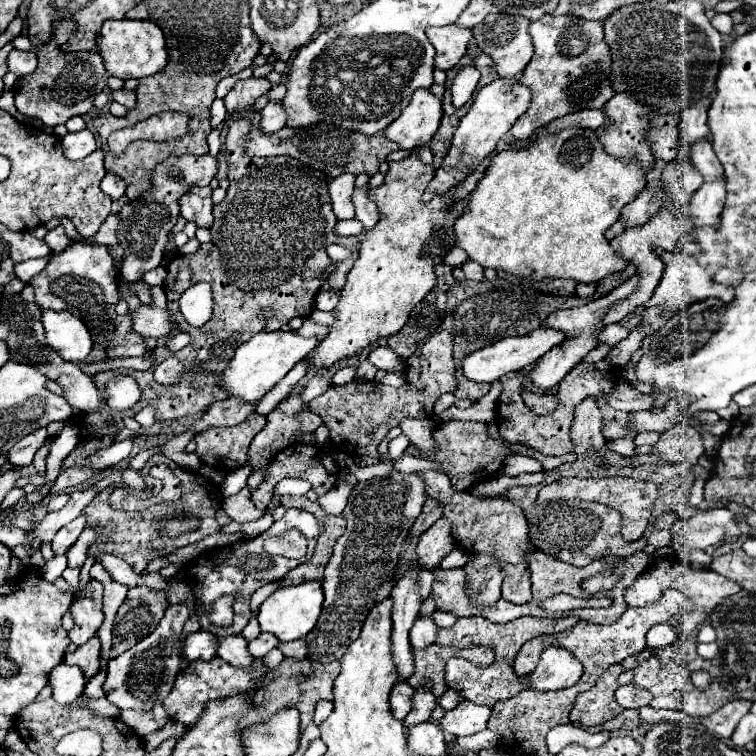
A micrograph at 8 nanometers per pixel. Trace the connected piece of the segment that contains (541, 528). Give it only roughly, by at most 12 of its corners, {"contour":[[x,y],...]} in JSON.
{"contour":[[542,485],[504,491],[538,551],[576,567],[648,545],[620,535],[620,515],[592,501],[538,503]]}

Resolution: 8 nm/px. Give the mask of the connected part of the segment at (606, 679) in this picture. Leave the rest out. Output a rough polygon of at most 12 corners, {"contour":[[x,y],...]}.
{"contour":[[618,665],[580,693],[570,721],[602,725],[622,707],[614,701]]}

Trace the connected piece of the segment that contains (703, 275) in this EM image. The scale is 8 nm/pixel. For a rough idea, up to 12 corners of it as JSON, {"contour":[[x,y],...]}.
{"contour":[[664,253],[662,281],[646,307],[668,313],[710,297],[730,303],[692,255]]}

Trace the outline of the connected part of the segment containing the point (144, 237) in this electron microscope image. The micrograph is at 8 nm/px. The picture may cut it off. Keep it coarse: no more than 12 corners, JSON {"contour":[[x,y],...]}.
{"contour":[[172,155],[150,189],[122,203],[130,239],[120,277],[140,281],[164,259],[182,193],[208,185],[212,155]]}

